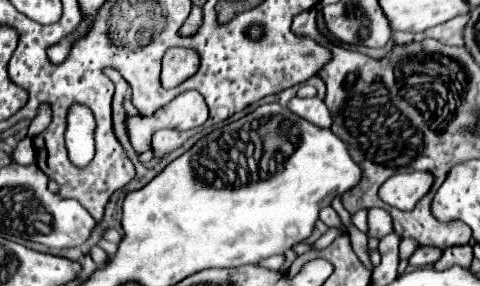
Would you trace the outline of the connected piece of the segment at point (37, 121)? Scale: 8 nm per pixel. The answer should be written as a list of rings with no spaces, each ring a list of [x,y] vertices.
[[[42,106],[40,112],[38,112],[38,116],[32,120],[32,124],[30,124],[30,128],[28,128],[28,136],[34,138],[34,136],[40,134],[42,130],[46,130],[48,124],[50,124],[50,108],[48,108],[48,106]]]

